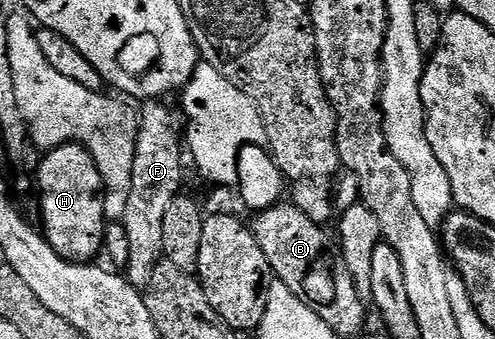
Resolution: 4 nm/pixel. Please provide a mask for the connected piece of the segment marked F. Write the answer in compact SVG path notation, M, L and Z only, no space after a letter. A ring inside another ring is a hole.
M148 101L143 104L144 108L139 108L138 111L138 122L140 125L140 132L136 138L136 148L134 149L134 169L132 170L132 180L130 181L130 197L126 197L126 213L122 220L124 227L126 229L127 239L130 240L130 259L129 263L126 266L126 278L133 287L137 289L143 289L147 287L148 282L150 281L150 273L154 273L156 264L160 261L163 256L164 250L162 249L162 221L166 218L166 208L170 205L170 201L174 201L174 197L178 194L181 194L182 188L180 187L184 183L184 159L186 163L186 151L182 146L182 136L186 131L186 123L182 118L181 112L176 111L172 107L167 107L167 102L164 101Z

